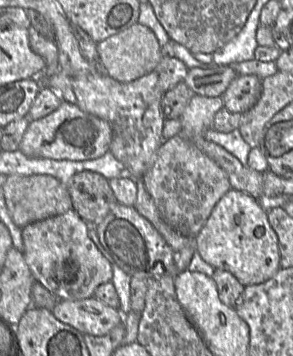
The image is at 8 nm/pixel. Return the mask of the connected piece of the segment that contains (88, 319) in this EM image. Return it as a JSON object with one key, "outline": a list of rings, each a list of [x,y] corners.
{"outline":[[[95,297],[59,300],[51,310],[61,322],[83,334],[103,336],[124,321],[124,315]]]}

